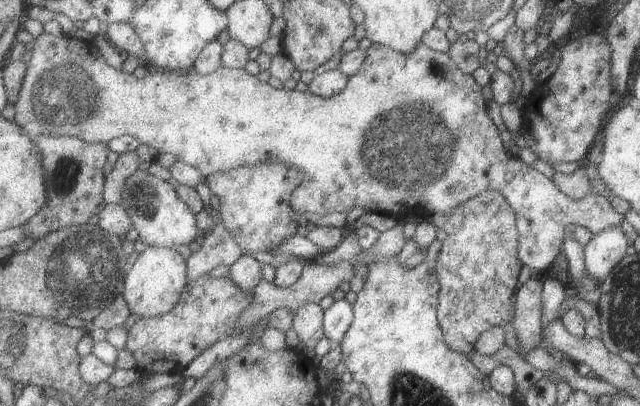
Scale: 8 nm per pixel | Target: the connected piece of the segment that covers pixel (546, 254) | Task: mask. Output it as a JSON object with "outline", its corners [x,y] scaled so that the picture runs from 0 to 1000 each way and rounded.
{"outline":[[[69,76],[56,96],[50,121],[50,140],[44,158],[44,170],[36,200],[36,217],[30,234],[25,268],[25,300],[50,340],[66,330],[81,330],[83,335],[122,335],[136,350],[166,350],[172,352],[181,337],[191,333],[206,333],[219,345],[219,352],[241,362],[248,377],[270,377],[281,397],[291,399],[298,409],[308,411],[322,436],[334,431],[338,424],[352,424],[383,406],[403,406],[414,401],[448,401],[461,406],[473,429],[478,446],[472,448],[459,470],[455,495],[458,512],[473,530],[475,525],[494,525],[494,530],[513,530],[513,525],[545,522],[553,510],[566,507],[570,520],[605,527],[627,542],[636,530],[656,532],[675,539],[684,527],[695,527],[706,512],[714,510],[723,495],[741,485],[750,473],[764,466],[778,468],[784,485],[791,488],[792,502],[800,512],[805,530],[805,557],[808,564],[808,631],[816,655],[822,653],[827,663],[850,663],[863,653],[866,633],[877,611],[881,559],[889,552],[908,554],[916,559],[925,576],[939,571],[942,564],[956,557],[969,557],[975,539],[973,530],[964,525],[953,498],[934,478],[916,480],[905,493],[892,493],[884,485],[848,426],[820,404],[813,389],[805,389],[791,374],[784,347],[781,347],[781,323],[769,303],[769,293],[759,278],[756,244],[750,229],[750,214],[736,185],[725,185],[713,165],[698,131],[681,126],[667,113],[661,101],[652,111],[647,126],[639,133],[623,128],[609,113],[581,106],[570,126],[573,131],[569,148],[569,165],[556,177],[544,202],[541,219],[520,241],[505,241],[491,234],[491,227],[469,227],[464,222],[430,219],[406,190],[392,182],[384,167],[361,167],[344,163],[336,177],[325,185],[309,180],[303,165],[294,172],[253,172],[231,180],[223,192],[213,192],[209,185],[198,182],[194,172],[175,165],[161,131],[148,121],[142,99],[130,84],[116,91],[97,84],[95,89],[81,86]]]}

